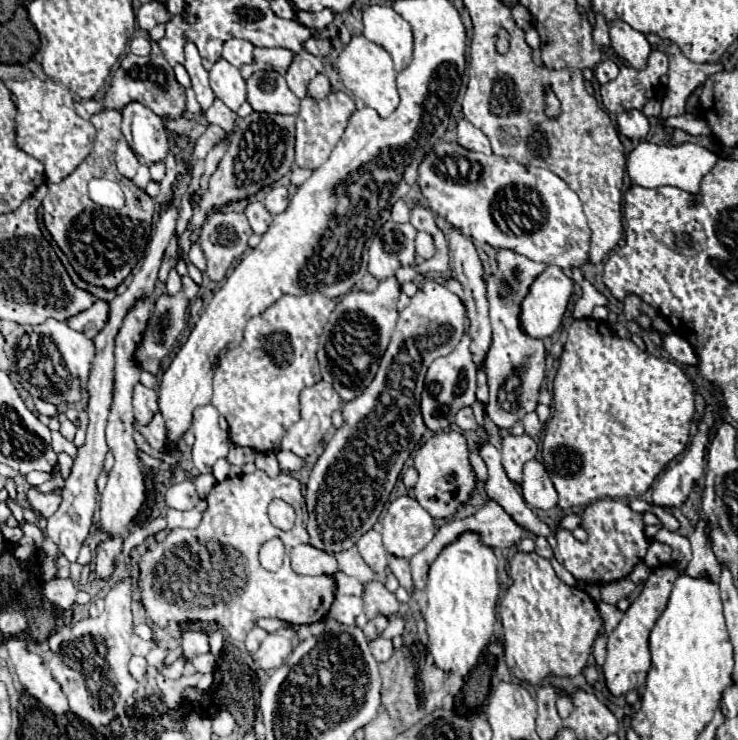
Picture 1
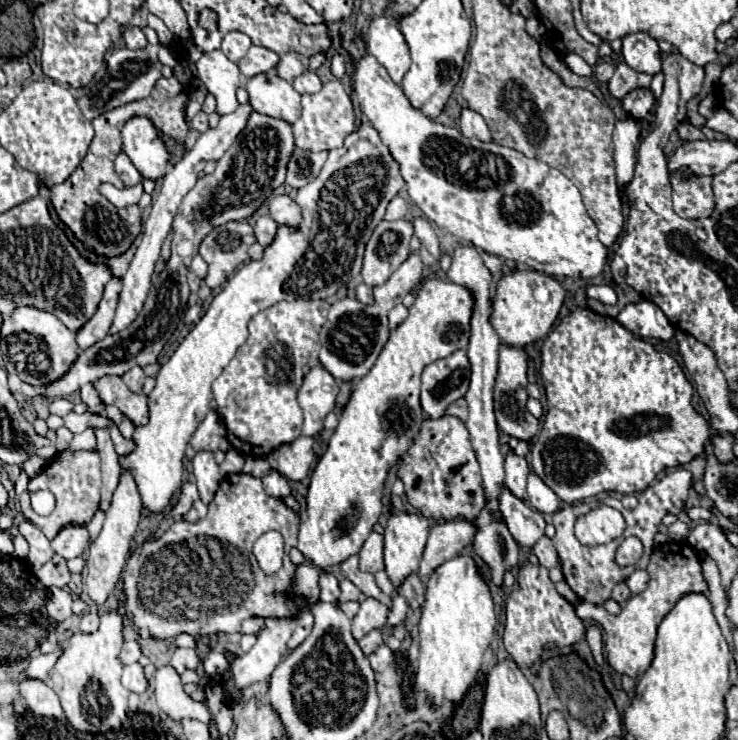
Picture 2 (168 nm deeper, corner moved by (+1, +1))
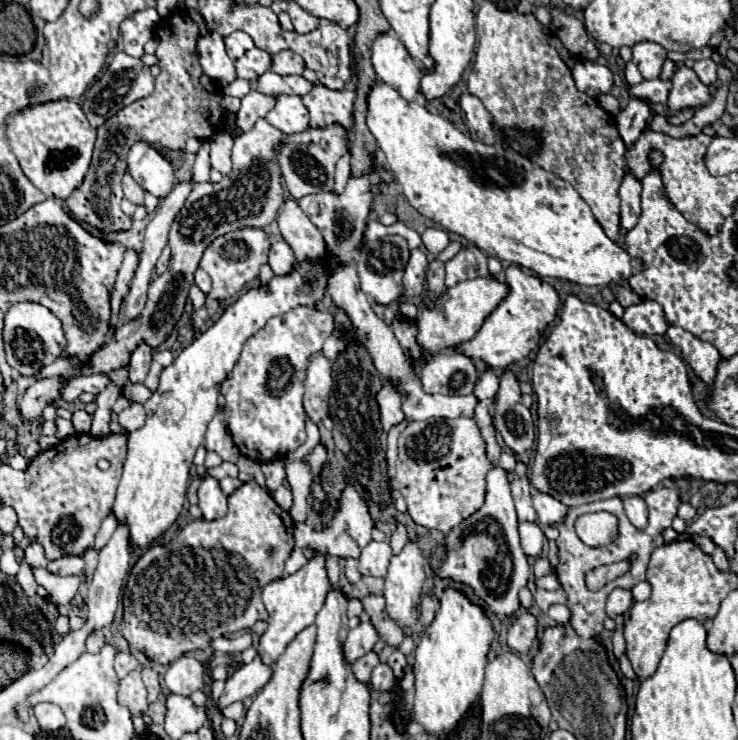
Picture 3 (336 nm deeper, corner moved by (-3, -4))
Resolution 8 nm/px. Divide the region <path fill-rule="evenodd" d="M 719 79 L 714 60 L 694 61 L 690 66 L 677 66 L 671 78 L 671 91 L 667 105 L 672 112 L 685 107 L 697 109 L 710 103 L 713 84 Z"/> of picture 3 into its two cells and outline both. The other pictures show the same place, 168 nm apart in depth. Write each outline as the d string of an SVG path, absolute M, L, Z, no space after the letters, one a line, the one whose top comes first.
M698 60L694 61L690 66L698 76L698 79L706 86L713 87L713 84L719 79L717 64L714 60Z
M677 66L671 78L671 91L667 105L672 112L678 112L685 107L697 109L710 103L713 98L712 87L704 85L691 66Z

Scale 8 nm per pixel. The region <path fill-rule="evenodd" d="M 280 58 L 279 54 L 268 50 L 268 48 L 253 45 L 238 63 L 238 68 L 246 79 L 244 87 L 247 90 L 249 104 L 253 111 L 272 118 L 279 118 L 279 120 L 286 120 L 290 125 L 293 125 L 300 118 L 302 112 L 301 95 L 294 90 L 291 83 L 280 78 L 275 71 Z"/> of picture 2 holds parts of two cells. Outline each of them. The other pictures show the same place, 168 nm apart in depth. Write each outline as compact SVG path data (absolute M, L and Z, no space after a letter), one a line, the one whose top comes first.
M250 46L246 56L238 63L240 72L245 79L253 78L256 74L273 71L280 62L279 54L263 46Z
M277 71L256 74L246 80L244 87L253 111L286 120L290 125L300 118L301 95L294 90L291 83L280 78Z

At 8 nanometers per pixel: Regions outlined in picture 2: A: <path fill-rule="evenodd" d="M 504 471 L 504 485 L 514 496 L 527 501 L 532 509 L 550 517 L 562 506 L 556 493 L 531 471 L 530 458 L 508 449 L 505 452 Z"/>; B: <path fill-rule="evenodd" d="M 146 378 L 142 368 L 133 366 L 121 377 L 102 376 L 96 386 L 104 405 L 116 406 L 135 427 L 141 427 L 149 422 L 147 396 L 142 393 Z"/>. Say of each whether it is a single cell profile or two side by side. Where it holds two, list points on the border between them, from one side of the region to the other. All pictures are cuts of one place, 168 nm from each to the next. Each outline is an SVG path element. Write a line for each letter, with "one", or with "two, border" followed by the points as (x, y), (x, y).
A: two, border (531, 471), (526, 476), (527, 500)
B: two, border (121, 377), (131, 391), (142, 393)

